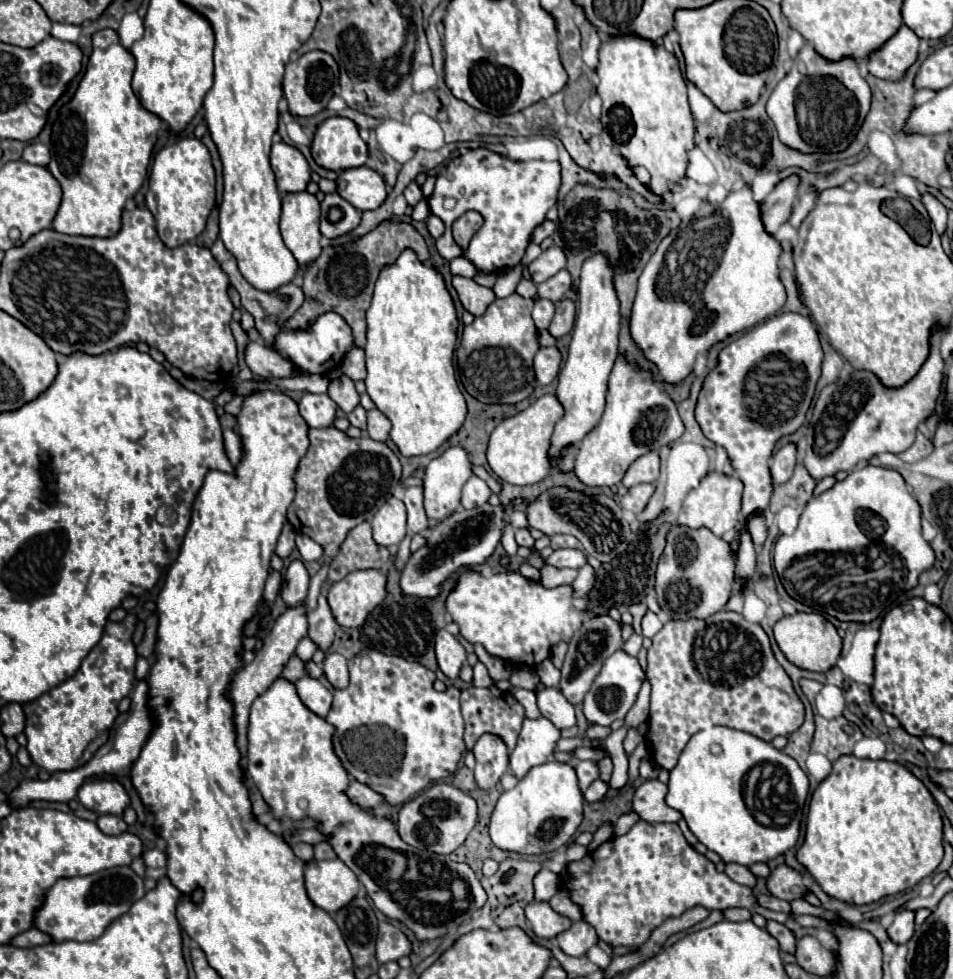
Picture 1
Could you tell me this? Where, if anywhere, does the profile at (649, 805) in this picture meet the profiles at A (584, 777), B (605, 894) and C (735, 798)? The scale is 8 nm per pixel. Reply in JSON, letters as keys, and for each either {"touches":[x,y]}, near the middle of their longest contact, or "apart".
{"A":"apart","B":{"touches":[657,822]},"C":{"touches":[671,806]}}

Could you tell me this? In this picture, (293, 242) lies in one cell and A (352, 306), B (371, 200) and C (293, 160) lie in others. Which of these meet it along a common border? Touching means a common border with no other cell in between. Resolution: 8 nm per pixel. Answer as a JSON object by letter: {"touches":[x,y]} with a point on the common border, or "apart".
{"A":{"touches":[313,259]},"B":"apart","C":{"touches":[293,192]}}

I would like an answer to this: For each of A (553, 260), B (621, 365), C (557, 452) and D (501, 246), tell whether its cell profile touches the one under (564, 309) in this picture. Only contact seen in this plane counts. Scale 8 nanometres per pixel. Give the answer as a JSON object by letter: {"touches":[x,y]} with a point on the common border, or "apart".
{"A":"apart","B":"apart","C":{"touches":[574,318]},"D":"apart"}

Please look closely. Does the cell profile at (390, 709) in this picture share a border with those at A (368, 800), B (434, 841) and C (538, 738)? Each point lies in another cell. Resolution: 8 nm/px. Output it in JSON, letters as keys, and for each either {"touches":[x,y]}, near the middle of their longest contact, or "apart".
{"A":{"touches":[371,788]},"B":{"touches":[422,790]},"C":"apart"}

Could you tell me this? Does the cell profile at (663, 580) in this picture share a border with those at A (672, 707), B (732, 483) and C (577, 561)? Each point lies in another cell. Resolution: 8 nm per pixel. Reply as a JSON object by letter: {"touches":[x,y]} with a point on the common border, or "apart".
{"A":{"touches":[695,617]},"B":{"touches":[701,528]},"C":"apart"}

